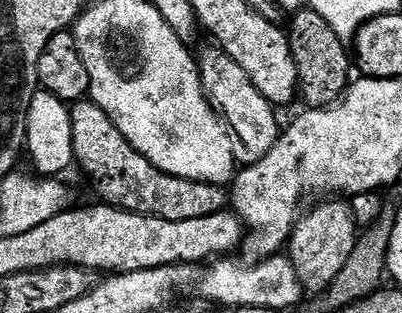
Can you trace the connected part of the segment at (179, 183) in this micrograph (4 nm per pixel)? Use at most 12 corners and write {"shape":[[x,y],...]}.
{"shape":[[93,100],[73,103],[77,165],[103,203],[168,220],[227,209],[222,186],[152,164]]}

